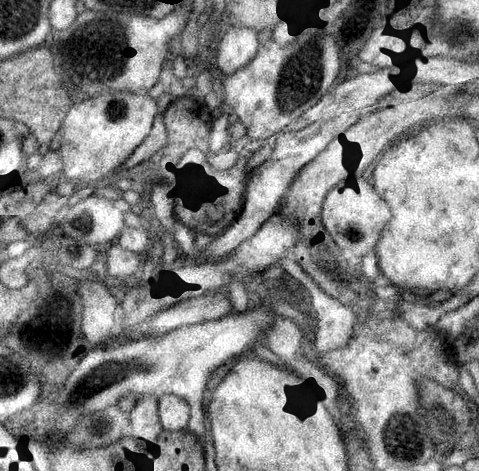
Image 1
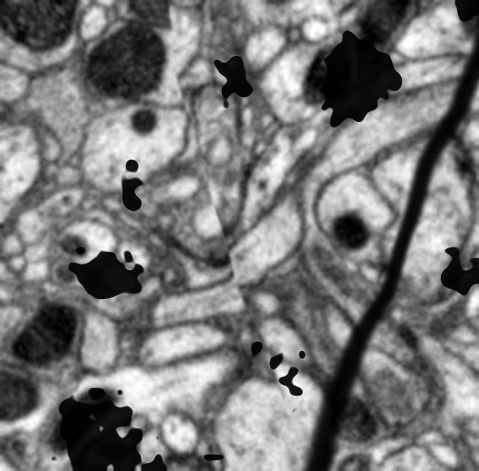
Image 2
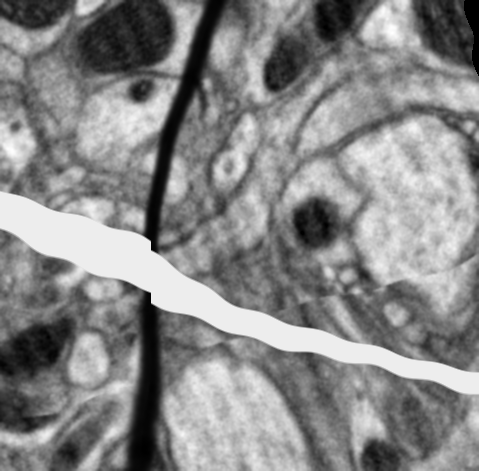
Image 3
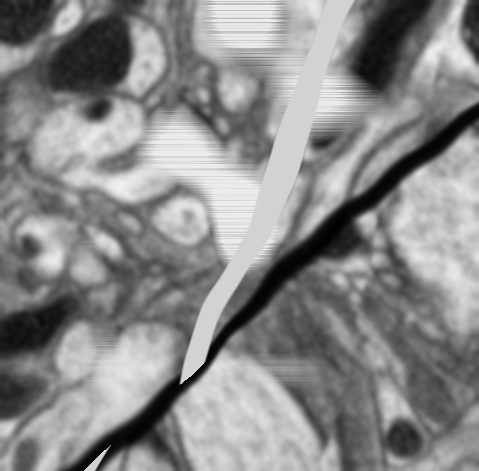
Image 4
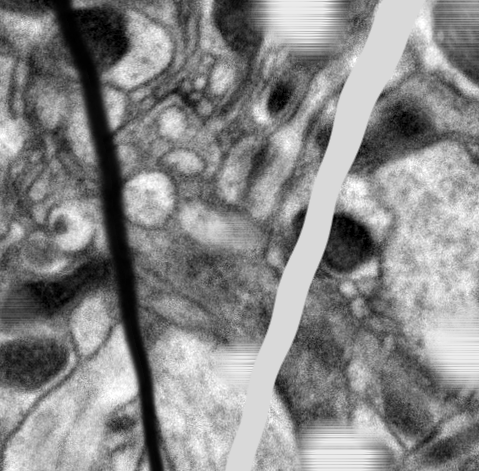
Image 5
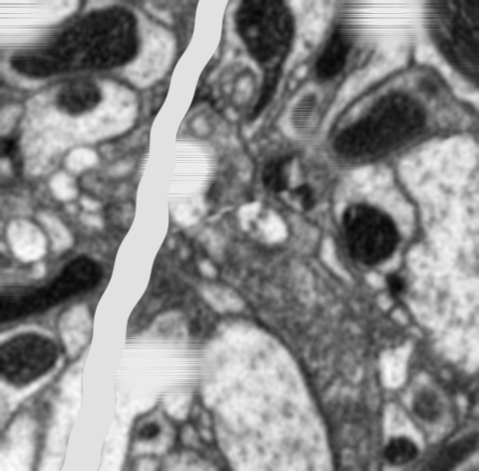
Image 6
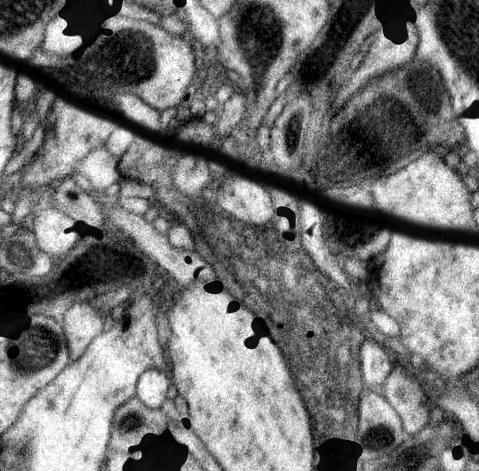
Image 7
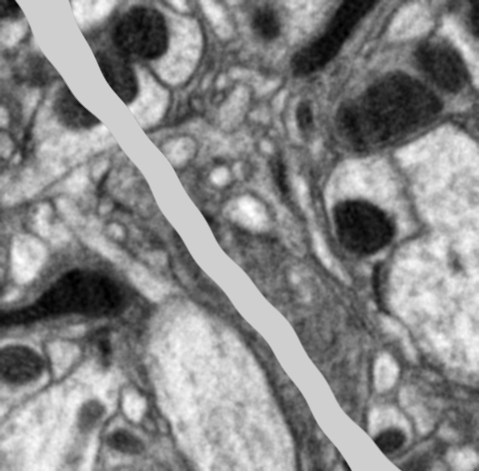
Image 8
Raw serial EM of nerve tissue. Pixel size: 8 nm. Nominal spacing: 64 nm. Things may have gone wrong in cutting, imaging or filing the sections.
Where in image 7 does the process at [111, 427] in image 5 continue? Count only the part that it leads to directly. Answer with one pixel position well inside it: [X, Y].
[134, 428]

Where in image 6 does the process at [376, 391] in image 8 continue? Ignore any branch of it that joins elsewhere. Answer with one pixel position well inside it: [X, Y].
[394, 360]

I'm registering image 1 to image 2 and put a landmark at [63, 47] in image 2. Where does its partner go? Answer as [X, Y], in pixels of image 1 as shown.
[34, 35]

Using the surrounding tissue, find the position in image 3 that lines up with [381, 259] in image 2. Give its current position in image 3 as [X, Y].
[342, 255]

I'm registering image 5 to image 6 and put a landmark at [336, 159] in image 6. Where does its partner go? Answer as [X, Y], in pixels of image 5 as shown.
[313, 150]

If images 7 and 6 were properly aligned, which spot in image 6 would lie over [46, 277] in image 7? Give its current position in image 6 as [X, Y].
[40, 283]

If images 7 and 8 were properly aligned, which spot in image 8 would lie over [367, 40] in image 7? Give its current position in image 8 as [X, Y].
[378, 28]

